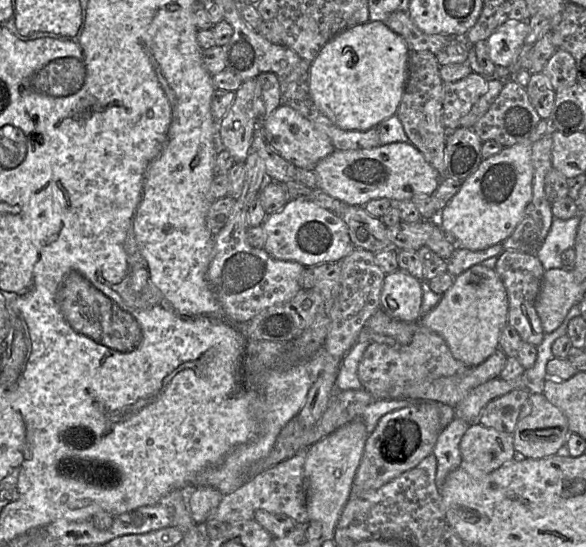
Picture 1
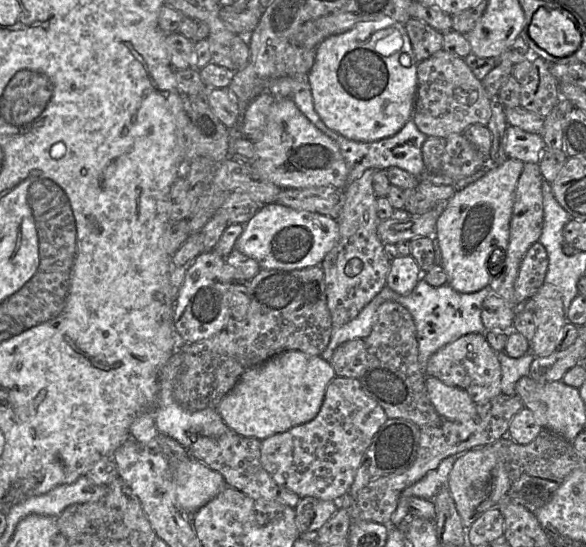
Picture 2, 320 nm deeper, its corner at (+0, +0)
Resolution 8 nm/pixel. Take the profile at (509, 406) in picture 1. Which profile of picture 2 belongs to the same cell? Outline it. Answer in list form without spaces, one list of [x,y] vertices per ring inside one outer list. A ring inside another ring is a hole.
[[[479,333],[466,334],[437,350],[428,360],[426,377],[435,377],[442,383],[465,390],[477,404],[501,394],[501,368],[495,352]]]

